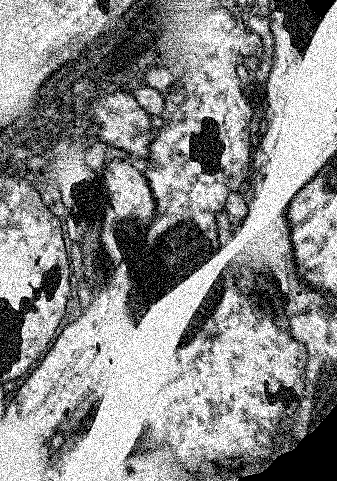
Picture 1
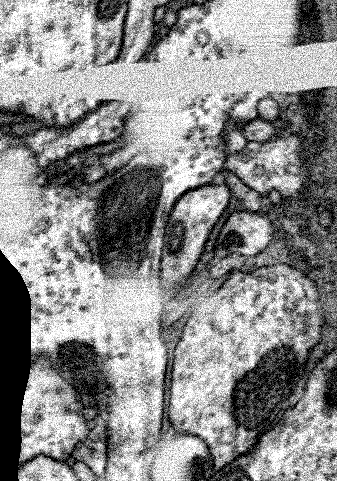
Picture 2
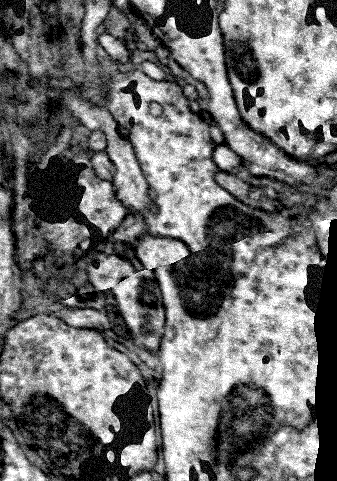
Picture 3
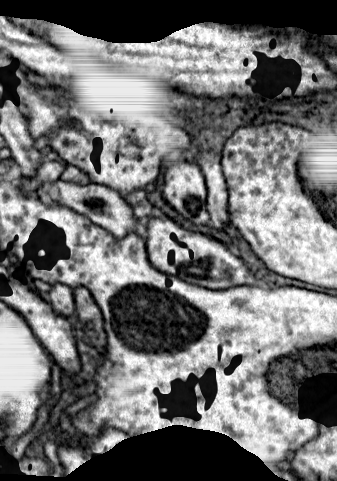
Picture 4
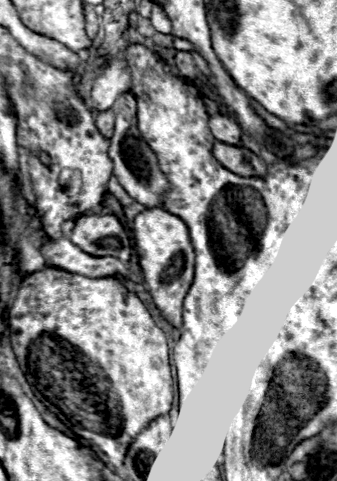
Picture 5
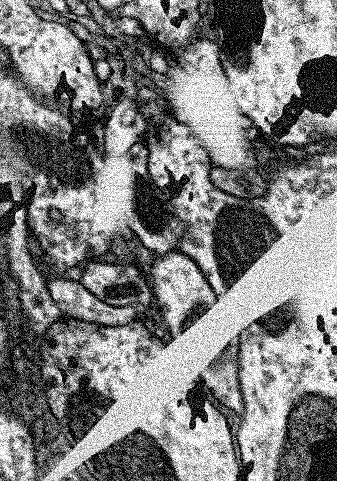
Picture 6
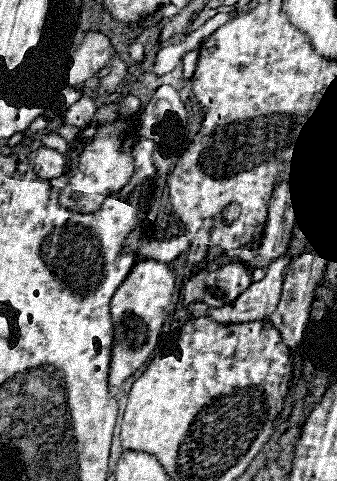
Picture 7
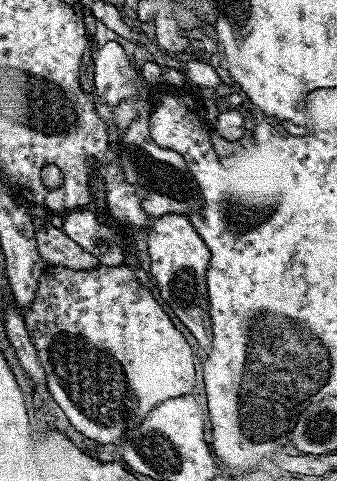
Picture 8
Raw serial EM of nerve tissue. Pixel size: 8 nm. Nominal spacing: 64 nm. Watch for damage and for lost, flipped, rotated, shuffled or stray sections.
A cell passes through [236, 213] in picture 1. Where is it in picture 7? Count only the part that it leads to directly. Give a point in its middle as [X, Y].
[49, 164]

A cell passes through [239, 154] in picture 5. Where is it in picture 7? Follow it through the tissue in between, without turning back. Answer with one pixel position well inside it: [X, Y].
[84, 201]

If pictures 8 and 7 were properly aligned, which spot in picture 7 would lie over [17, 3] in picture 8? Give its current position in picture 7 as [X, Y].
[263, 45]

